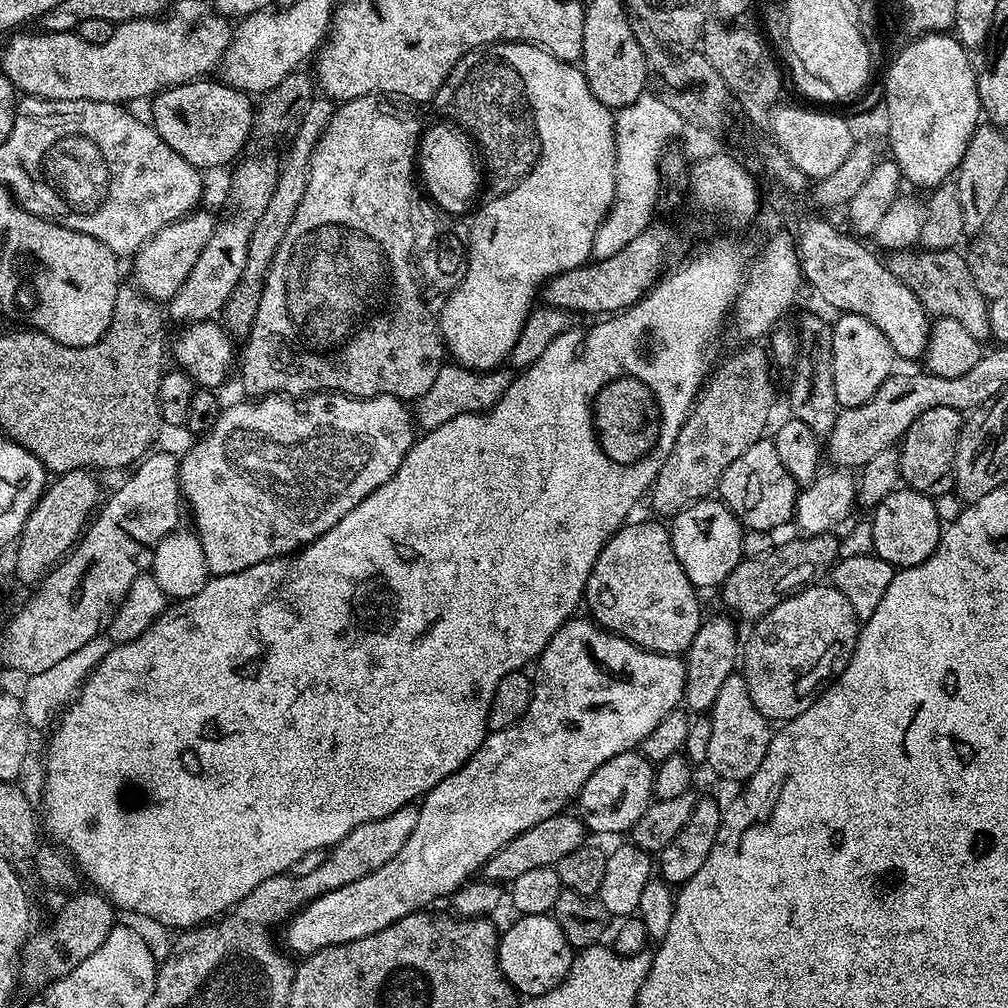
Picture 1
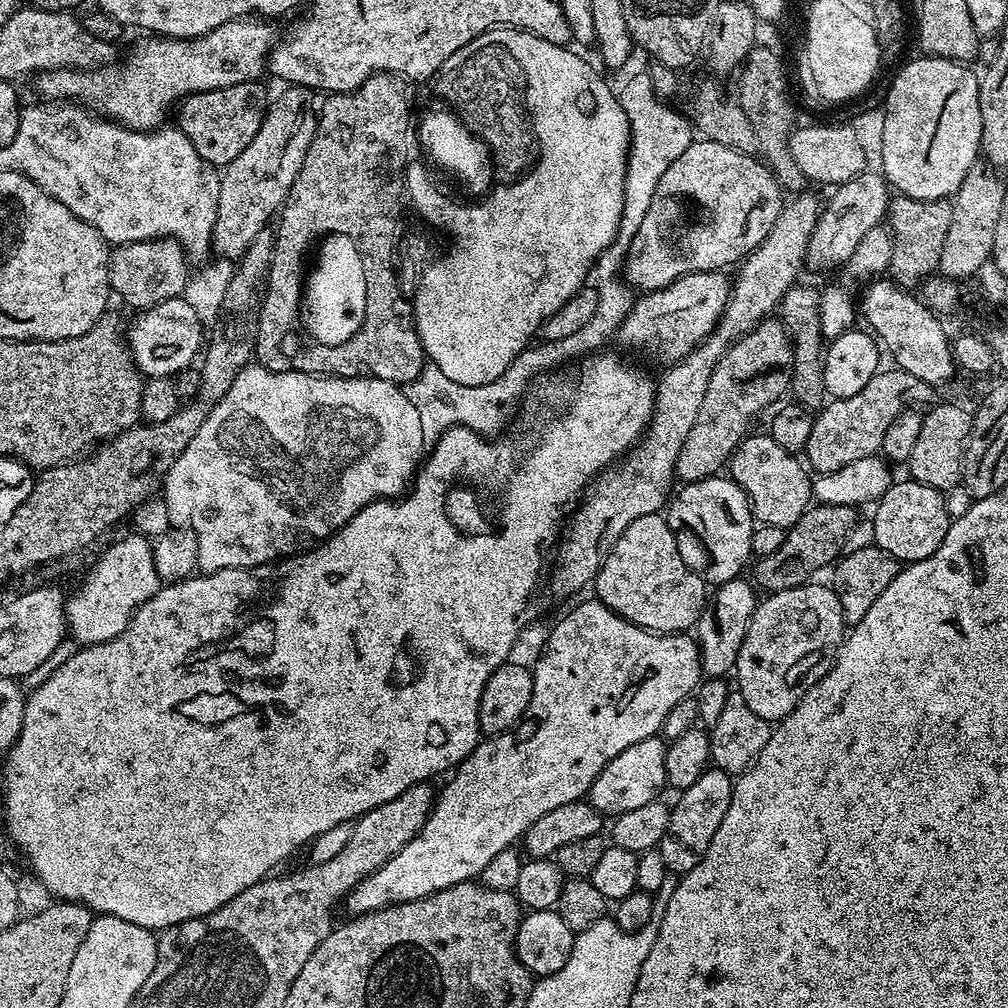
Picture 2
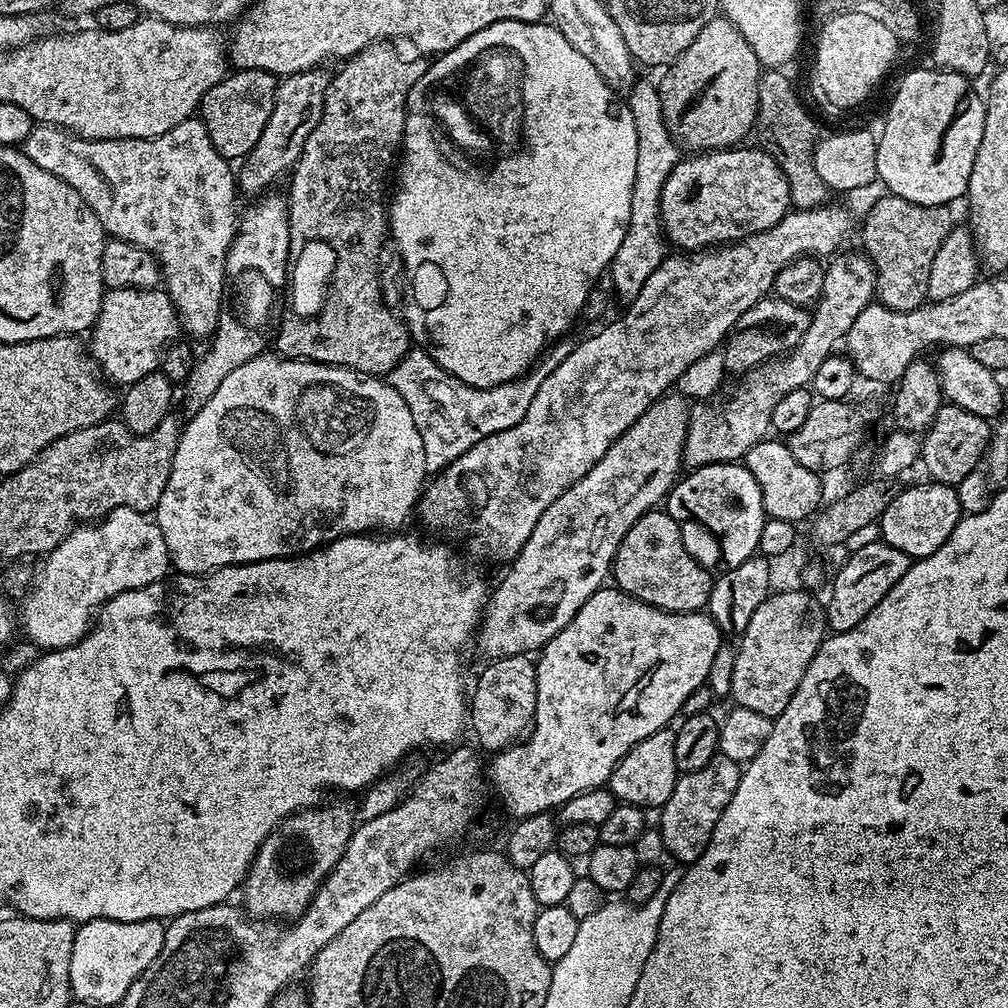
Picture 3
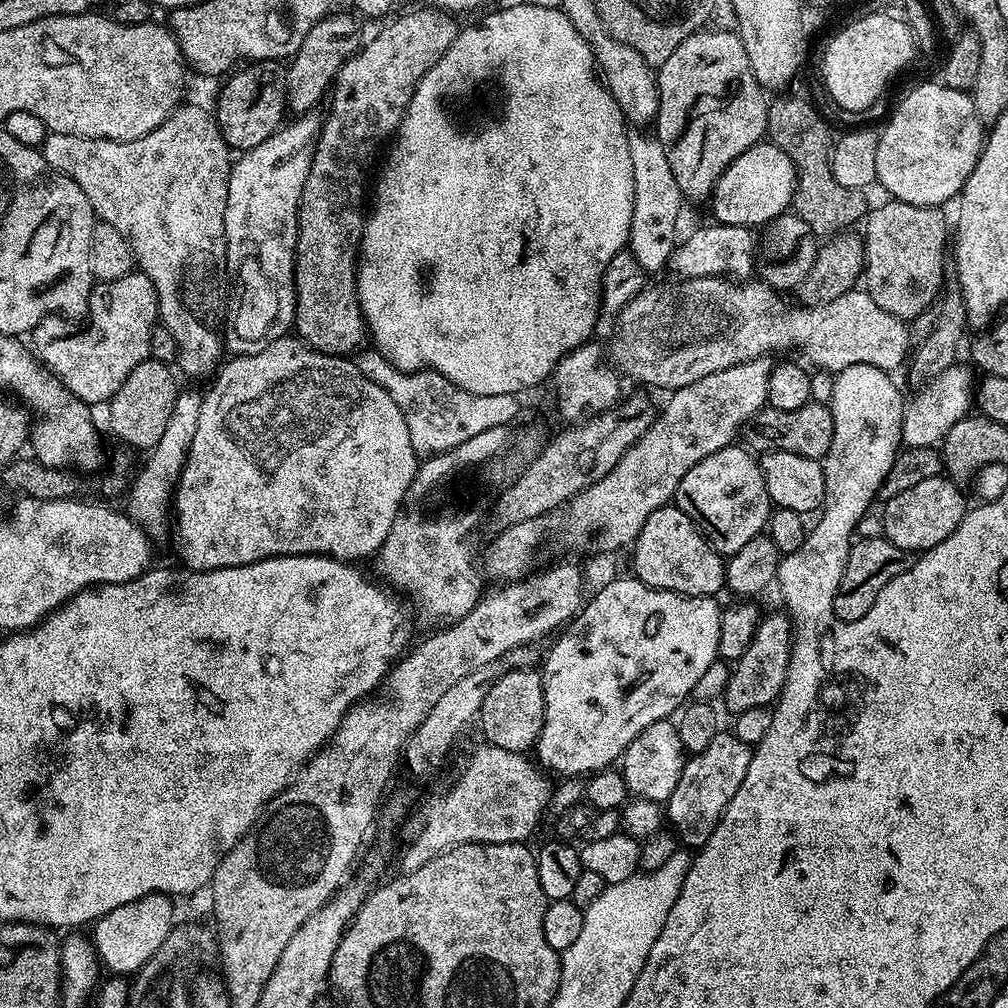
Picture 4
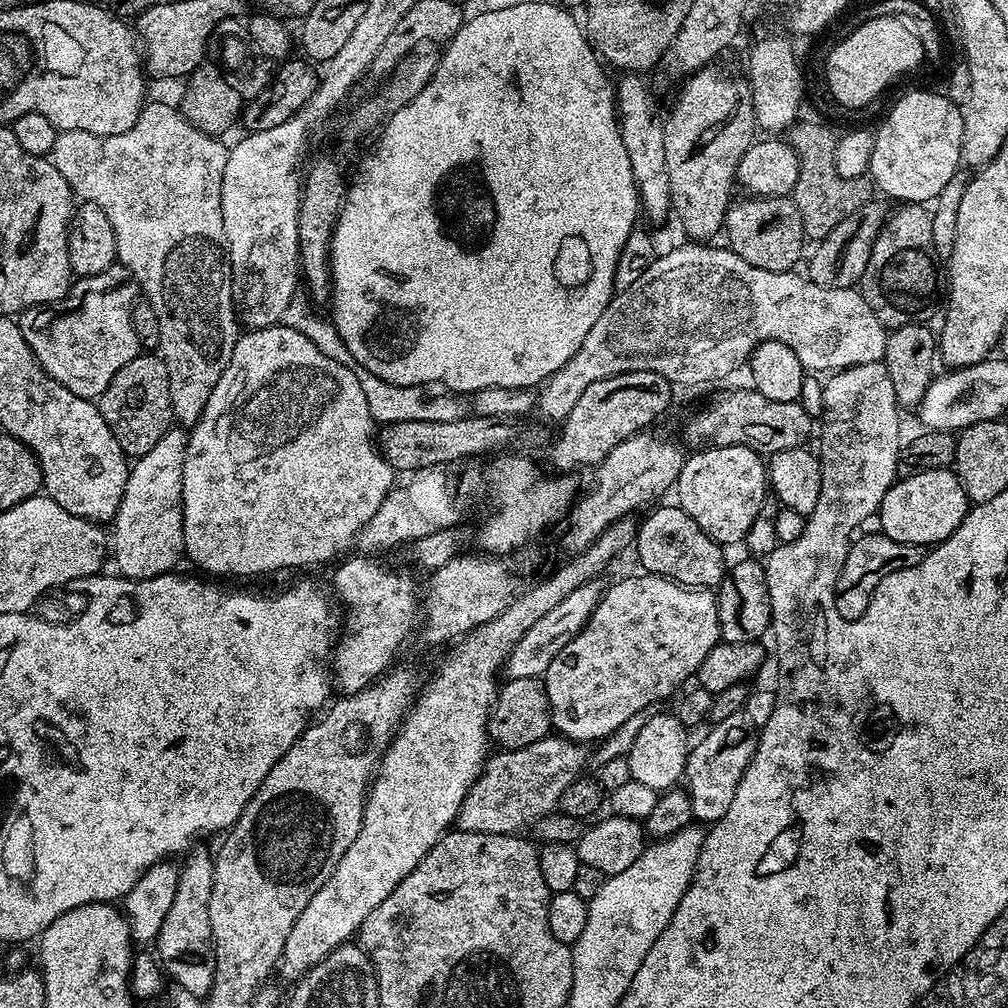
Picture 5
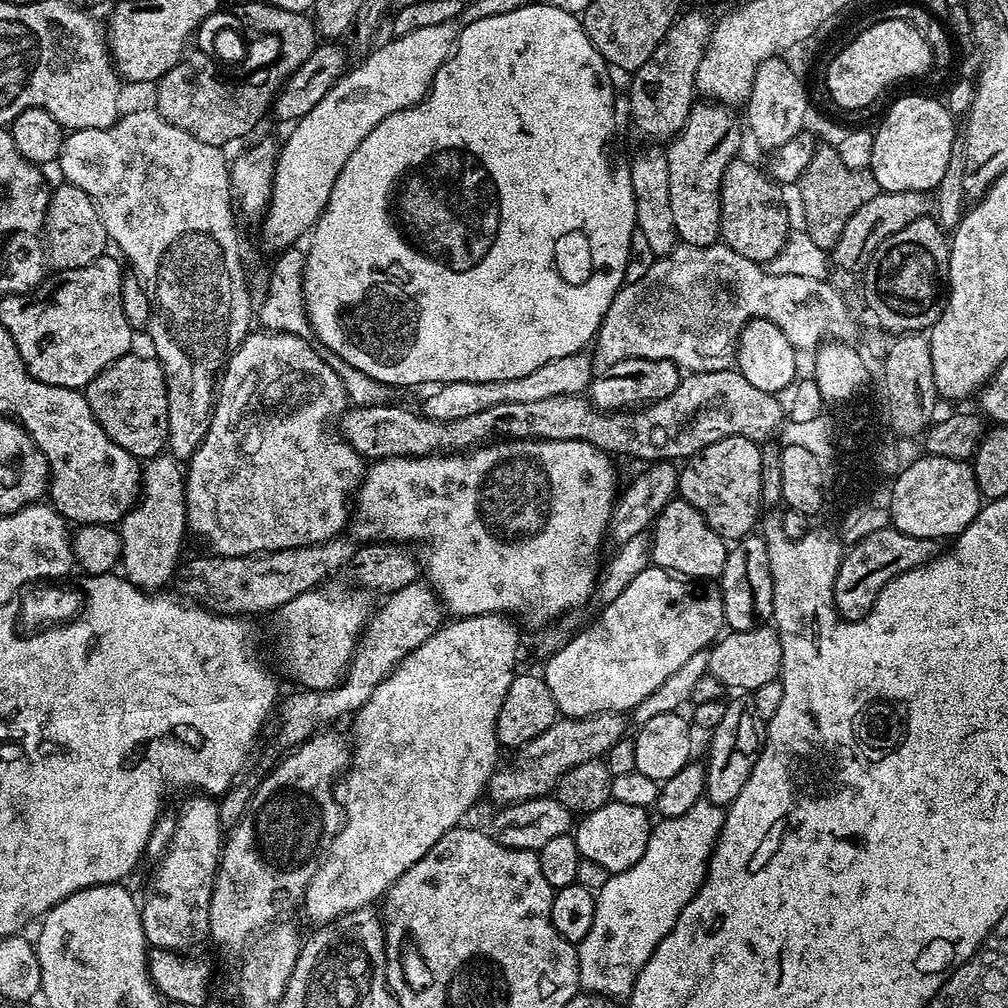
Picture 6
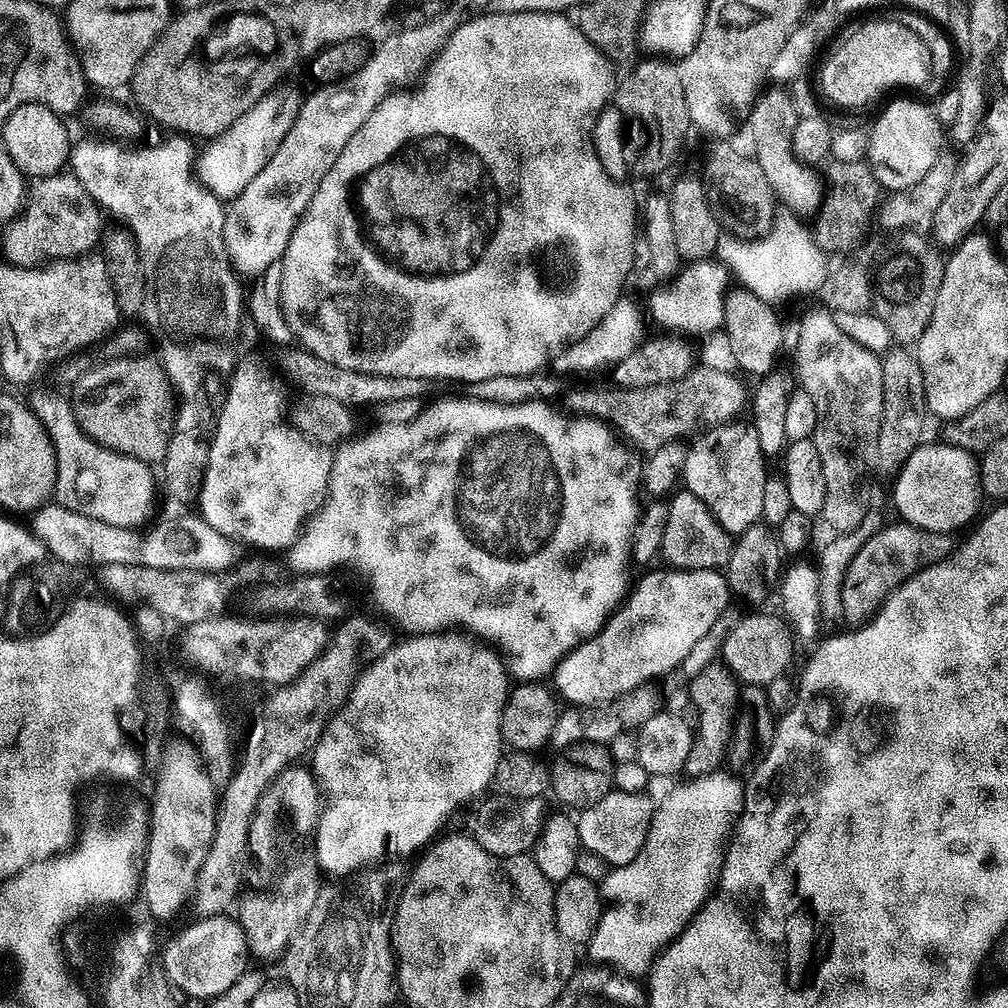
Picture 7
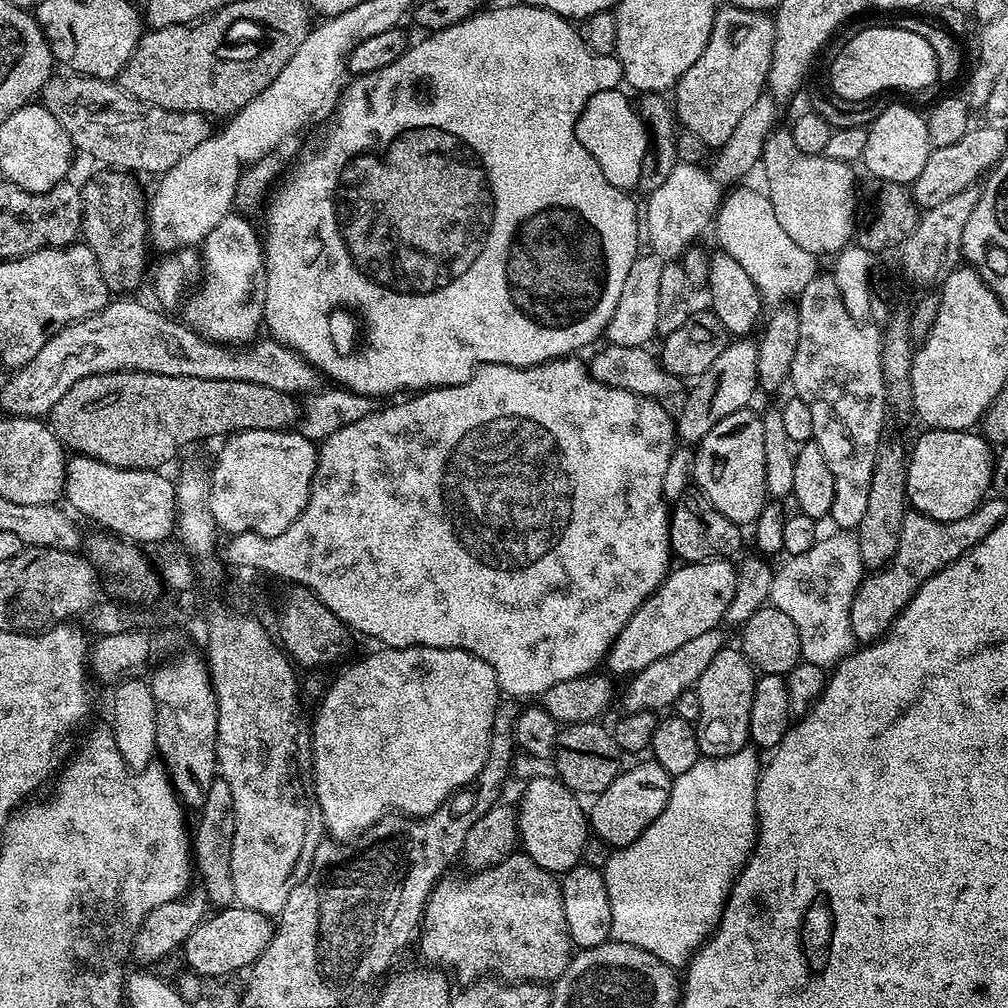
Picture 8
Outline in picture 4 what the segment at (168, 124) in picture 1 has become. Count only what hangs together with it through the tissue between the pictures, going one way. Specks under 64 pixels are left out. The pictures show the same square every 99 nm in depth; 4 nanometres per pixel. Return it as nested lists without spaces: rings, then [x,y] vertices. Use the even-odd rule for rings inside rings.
[[[262,60],[233,71],[223,81],[224,89],[216,100],[214,119],[229,149],[236,151],[237,148],[240,154],[249,152],[254,146],[262,146],[266,138],[282,127],[286,120],[284,112],[288,108],[287,77],[288,69],[281,61]]]

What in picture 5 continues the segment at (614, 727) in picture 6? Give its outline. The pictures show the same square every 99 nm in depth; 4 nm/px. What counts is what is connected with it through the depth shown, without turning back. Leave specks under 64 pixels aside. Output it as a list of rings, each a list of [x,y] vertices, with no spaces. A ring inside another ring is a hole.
[[[559,734],[543,736],[530,746],[509,748],[489,755],[484,769],[476,779],[456,815],[455,827],[461,832],[486,834],[519,833],[520,828],[535,825],[549,813],[557,811],[566,786],[570,786],[585,771],[589,749],[583,743],[566,740]]]

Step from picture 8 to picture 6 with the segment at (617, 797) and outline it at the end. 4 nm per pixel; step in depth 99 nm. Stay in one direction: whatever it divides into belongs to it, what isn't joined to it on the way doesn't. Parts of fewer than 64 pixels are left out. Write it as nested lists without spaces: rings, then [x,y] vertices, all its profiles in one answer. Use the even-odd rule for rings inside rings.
[[[615,799],[602,805],[598,810],[587,813],[581,819],[584,821],[581,824],[579,821],[574,828],[574,839],[581,857],[606,866],[610,874],[634,866],[634,862],[642,858],[648,835],[652,832],[653,821],[648,820],[648,813],[650,812],[647,807],[626,805]]]

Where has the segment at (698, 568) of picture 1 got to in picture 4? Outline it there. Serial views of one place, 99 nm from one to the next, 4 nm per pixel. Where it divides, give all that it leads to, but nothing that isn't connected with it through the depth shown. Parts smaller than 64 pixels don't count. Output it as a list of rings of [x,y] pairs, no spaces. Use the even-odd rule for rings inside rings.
[[[729,446],[702,458],[682,482],[674,497],[677,508],[696,523],[700,535],[721,556],[729,558],[746,542],[765,531],[770,515],[770,501],[766,482],[757,457],[747,447]]]

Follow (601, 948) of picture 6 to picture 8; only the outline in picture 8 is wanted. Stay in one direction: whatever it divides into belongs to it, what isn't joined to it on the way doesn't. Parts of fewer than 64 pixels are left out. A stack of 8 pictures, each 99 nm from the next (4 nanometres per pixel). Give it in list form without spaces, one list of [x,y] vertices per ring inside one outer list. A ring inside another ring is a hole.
[[[737,754],[734,756],[713,756],[701,758],[686,774],[675,777],[672,782],[672,798],[666,802],[662,814],[654,820],[648,829],[632,844],[625,848],[613,851],[611,858],[602,869],[606,890],[610,894],[610,914],[612,915],[611,939],[638,946],[650,954],[654,954],[662,962],[666,962],[671,968],[683,969],[688,961],[692,959],[697,948],[712,935],[721,914],[724,912],[724,904],[728,901],[732,886],[736,877],[740,875],[741,869],[748,862],[756,846],[758,835],[758,821],[756,818],[756,769],[754,760],[749,754]]]

